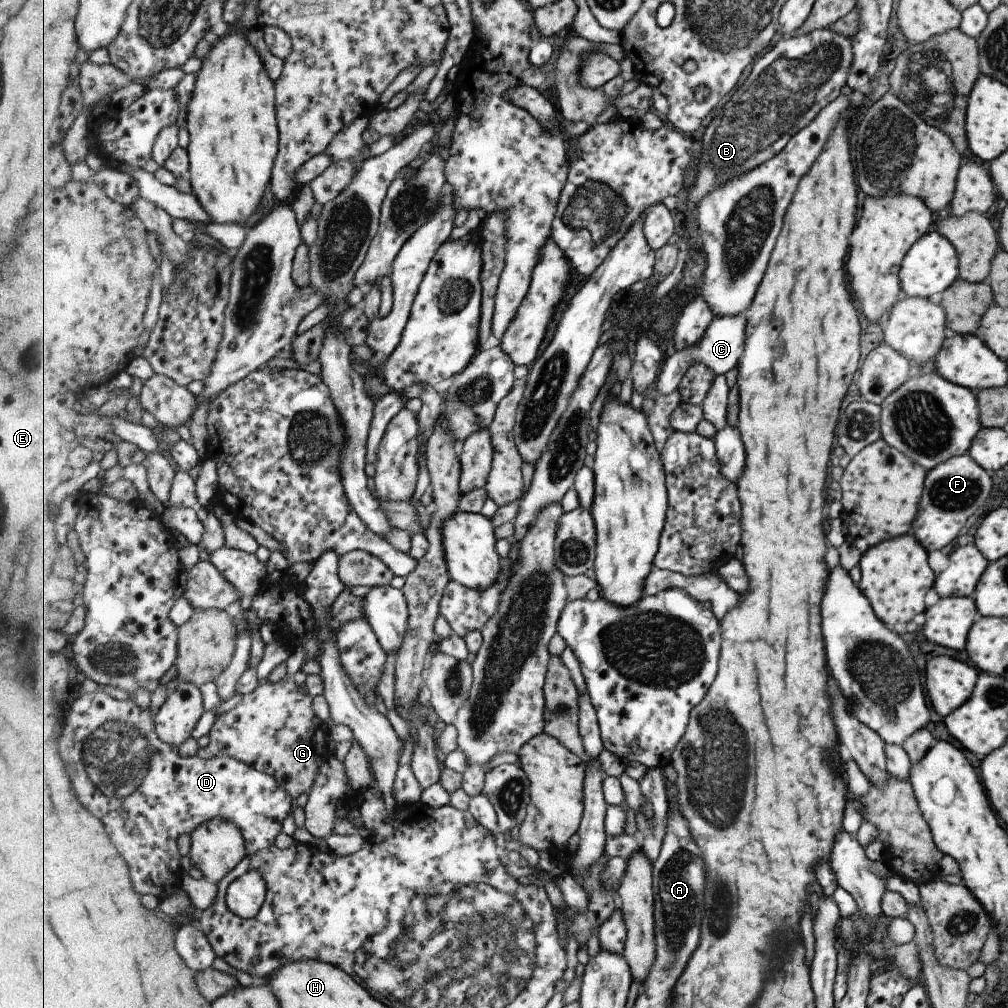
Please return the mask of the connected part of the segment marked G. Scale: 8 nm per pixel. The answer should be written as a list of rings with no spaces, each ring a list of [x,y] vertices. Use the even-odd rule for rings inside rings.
[[[291,676],[276,683],[258,682],[255,690],[245,694],[240,705],[216,717],[206,747],[197,756],[202,759],[231,757],[274,776],[285,790],[297,798],[311,794],[323,767],[323,754],[329,754],[329,726],[313,710],[313,697]]]

